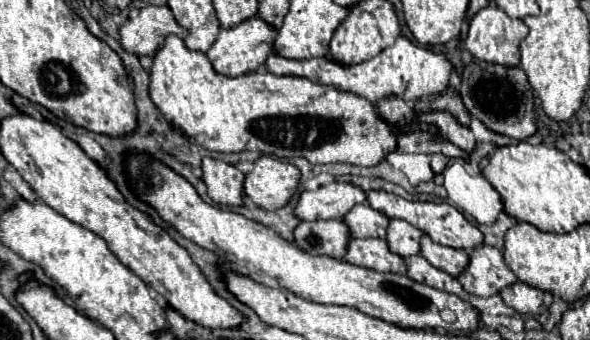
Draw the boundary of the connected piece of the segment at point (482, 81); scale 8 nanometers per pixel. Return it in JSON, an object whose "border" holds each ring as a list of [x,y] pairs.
{"border":[[[472,61],[470,65],[464,67],[462,85],[458,93],[462,97],[466,111],[472,117],[480,119],[494,133],[506,135],[516,141],[524,141],[538,131],[536,113],[534,113],[534,89],[530,87],[522,67]]]}

